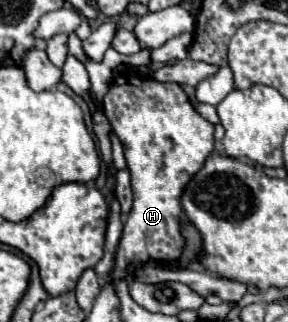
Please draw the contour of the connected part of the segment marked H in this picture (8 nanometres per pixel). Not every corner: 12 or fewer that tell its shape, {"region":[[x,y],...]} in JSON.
{"region":[[120,74],[104,112],[134,204],[116,252],[180,256],[180,194],[214,126],[176,82]]}

